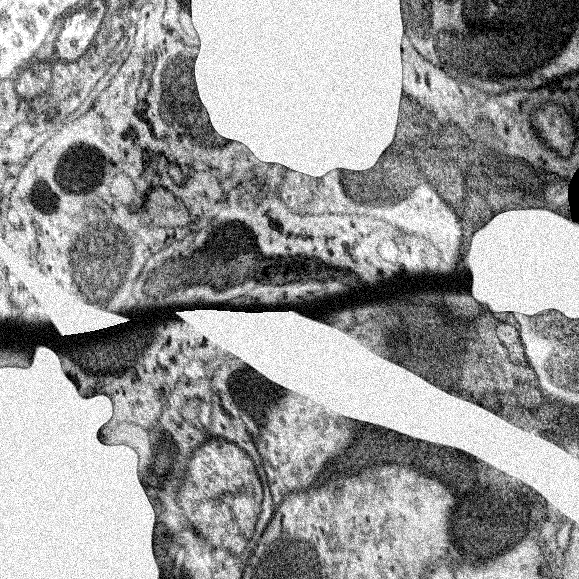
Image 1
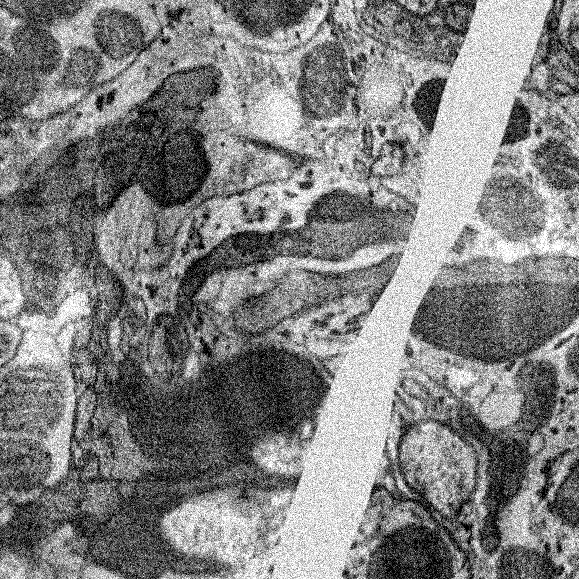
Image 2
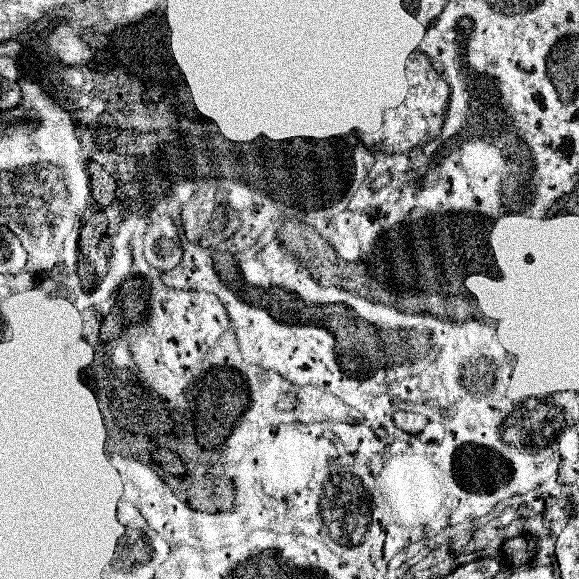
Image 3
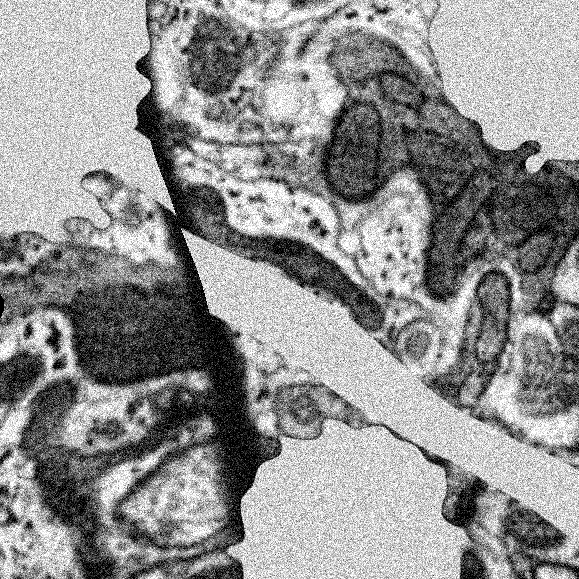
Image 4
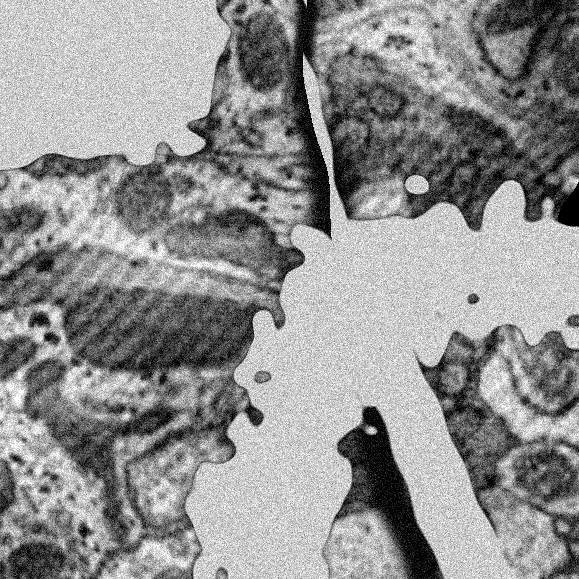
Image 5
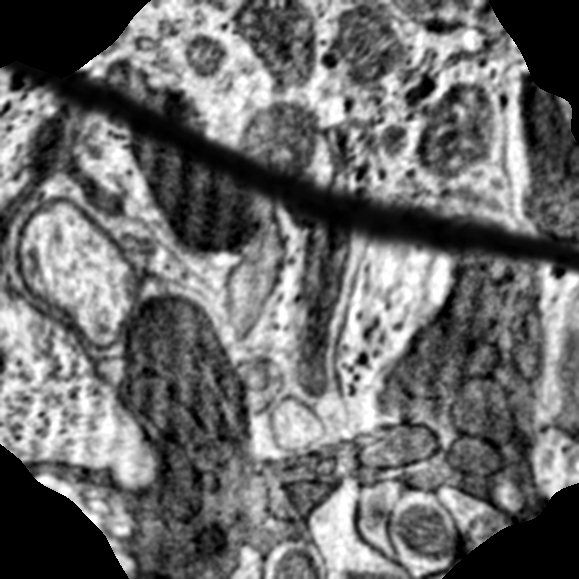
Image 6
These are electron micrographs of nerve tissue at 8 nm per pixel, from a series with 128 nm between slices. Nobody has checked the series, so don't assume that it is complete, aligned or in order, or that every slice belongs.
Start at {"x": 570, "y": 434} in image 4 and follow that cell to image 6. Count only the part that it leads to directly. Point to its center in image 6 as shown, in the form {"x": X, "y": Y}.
{"x": 376, "y": 499}

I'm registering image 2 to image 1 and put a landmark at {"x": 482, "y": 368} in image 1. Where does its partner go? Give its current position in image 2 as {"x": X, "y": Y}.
{"x": 117, "y": 451}

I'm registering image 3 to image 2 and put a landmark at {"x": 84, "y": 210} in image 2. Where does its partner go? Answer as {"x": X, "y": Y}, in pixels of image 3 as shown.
{"x": 93, "y": 379}

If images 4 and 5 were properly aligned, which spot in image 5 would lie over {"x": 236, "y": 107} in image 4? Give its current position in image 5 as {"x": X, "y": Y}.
{"x": 284, "y": 111}

